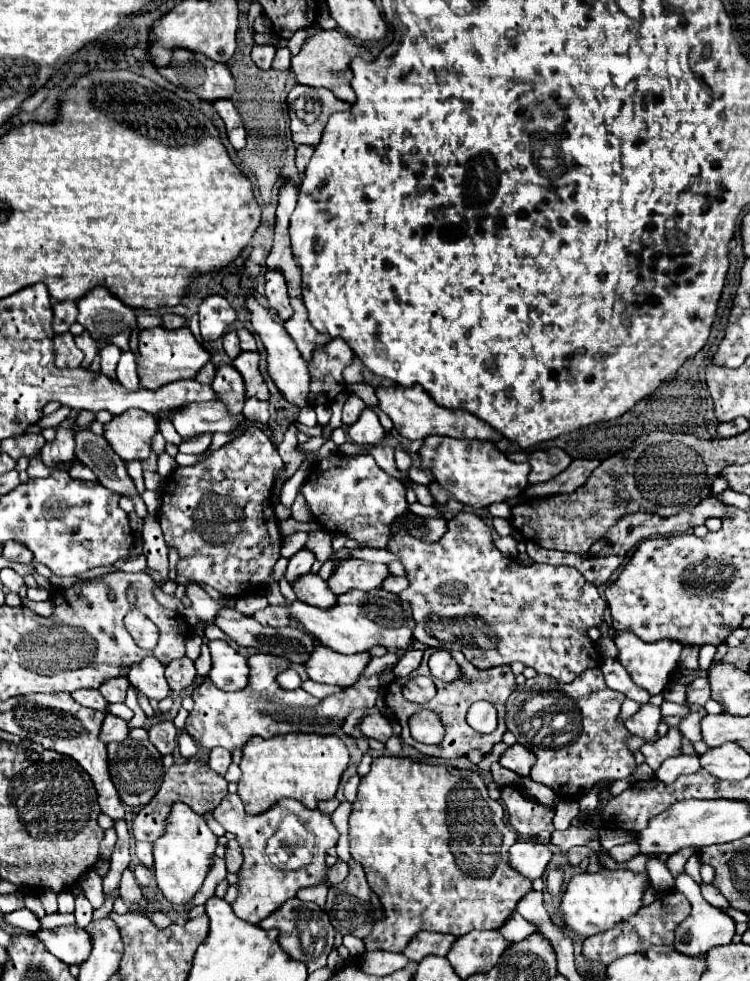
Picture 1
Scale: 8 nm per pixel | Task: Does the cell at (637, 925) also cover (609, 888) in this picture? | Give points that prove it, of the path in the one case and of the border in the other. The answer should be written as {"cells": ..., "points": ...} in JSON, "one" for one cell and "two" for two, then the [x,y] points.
{"cells":"two","points":[[583,939],[617,927],[617,925],[624,923],[635,915],[642,906]]}

